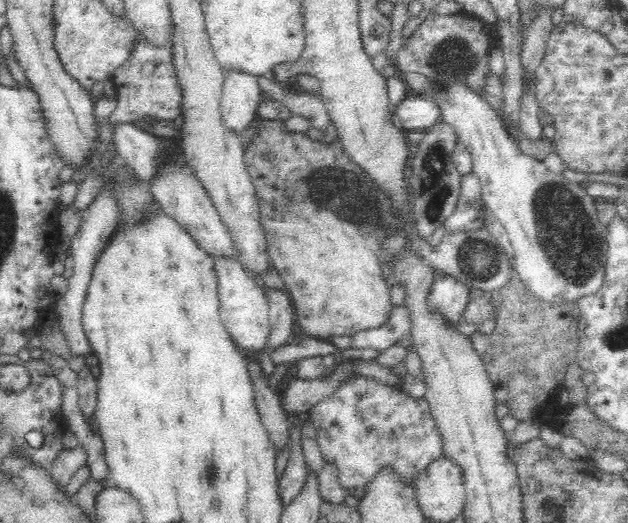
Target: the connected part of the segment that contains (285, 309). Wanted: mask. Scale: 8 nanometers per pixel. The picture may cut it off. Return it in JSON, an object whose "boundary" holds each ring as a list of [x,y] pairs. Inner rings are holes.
{"boundary":[[[267,287],[264,292],[270,302],[269,322],[271,327],[265,347],[277,350],[291,342],[297,332],[293,320],[294,307],[285,291]]]}

